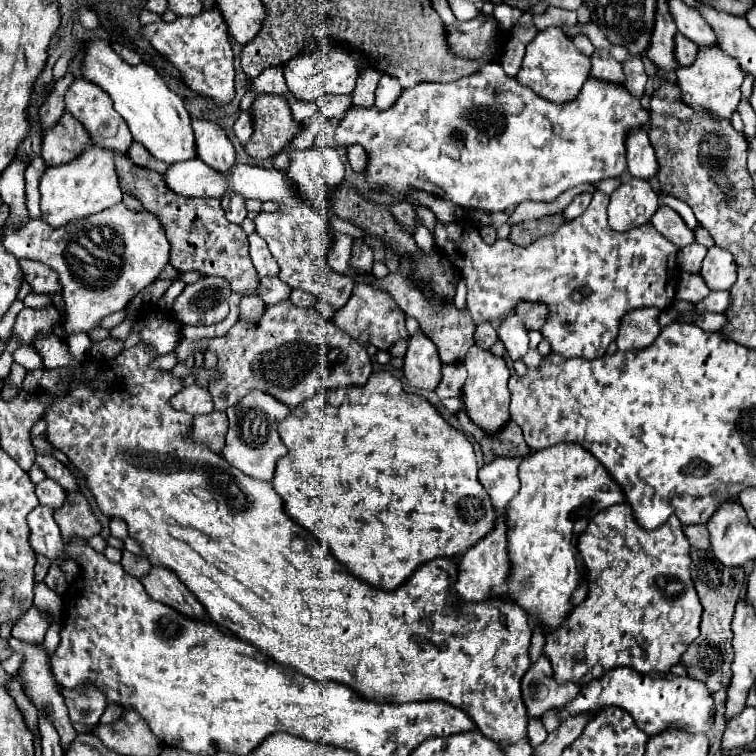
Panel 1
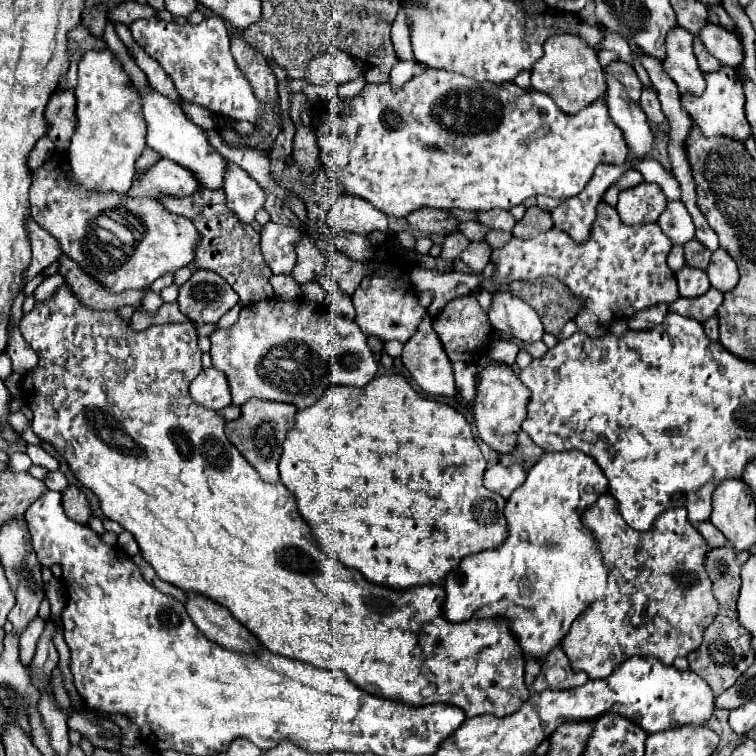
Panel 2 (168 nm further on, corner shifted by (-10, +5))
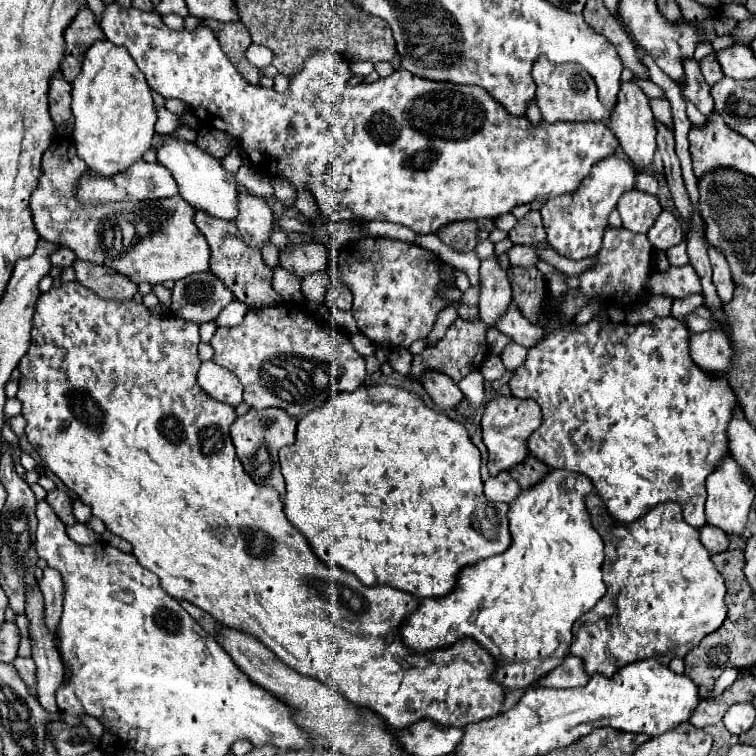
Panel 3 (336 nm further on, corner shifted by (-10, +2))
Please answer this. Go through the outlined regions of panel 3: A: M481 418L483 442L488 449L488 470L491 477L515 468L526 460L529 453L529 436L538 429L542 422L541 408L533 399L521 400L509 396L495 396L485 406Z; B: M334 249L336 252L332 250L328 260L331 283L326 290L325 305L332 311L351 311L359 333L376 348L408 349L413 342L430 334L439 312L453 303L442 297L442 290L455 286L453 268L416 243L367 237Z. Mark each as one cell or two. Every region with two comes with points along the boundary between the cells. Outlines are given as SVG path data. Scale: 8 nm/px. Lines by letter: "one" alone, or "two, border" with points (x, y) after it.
A: one
B: two, border (331, 283), (341, 283), (351, 293), (351, 310)

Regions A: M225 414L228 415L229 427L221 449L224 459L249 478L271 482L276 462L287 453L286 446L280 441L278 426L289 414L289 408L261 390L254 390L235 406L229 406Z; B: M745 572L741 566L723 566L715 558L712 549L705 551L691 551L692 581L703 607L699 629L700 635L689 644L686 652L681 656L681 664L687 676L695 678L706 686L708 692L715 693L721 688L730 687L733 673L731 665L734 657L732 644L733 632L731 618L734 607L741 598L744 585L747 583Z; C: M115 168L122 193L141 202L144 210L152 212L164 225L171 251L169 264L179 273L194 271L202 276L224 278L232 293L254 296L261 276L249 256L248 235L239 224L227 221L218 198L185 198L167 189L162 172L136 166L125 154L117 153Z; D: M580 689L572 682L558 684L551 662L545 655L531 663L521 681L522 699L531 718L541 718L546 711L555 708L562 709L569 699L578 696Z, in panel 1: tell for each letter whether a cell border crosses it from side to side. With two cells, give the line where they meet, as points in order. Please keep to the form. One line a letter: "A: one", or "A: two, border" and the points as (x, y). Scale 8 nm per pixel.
A: one
B: one
C: one
D: one

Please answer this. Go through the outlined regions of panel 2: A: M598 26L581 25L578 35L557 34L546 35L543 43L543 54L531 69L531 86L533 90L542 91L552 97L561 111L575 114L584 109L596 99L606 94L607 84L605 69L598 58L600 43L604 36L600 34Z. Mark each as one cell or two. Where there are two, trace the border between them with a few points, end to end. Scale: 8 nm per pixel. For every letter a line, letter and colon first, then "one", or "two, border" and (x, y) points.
A: two, border (577, 36), (581, 37), (589, 46), (597, 51)

